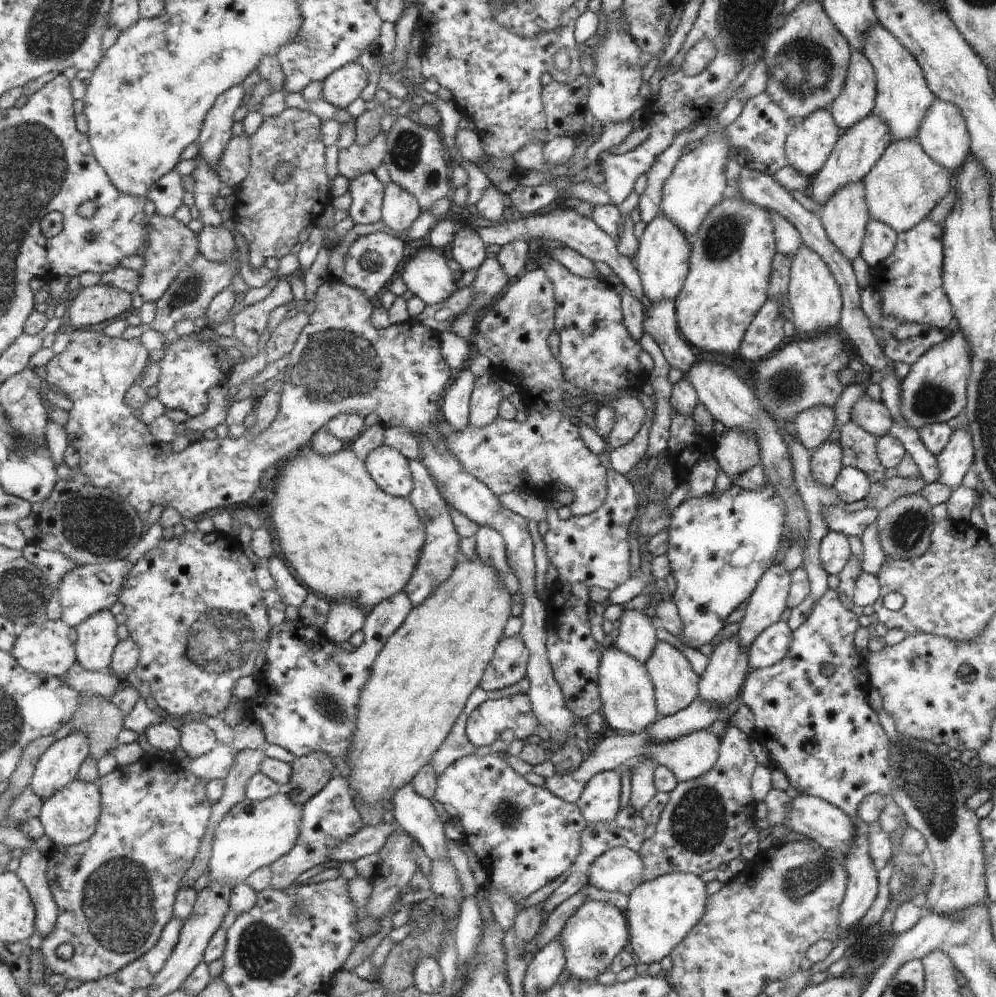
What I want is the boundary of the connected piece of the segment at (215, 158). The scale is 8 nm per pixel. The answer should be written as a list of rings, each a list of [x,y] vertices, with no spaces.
[[[241,85],[219,94],[215,106],[203,120],[197,147],[208,163],[218,172],[218,164],[233,136],[233,121],[237,110],[244,102],[246,92]]]

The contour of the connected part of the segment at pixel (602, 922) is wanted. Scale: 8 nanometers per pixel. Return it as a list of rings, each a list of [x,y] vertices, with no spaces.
[[[589,899],[567,921],[566,927],[558,936],[567,959],[565,968],[571,979],[578,981],[597,981],[597,976],[607,972],[612,967],[612,962],[629,949],[631,940],[628,918],[617,905],[601,899]]]

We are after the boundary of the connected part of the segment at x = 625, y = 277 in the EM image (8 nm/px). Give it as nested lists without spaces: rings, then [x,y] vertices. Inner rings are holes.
[[[575,208],[555,209],[550,213],[543,213],[542,215],[537,214],[523,219],[517,218],[513,222],[503,220],[495,226],[477,227],[476,231],[480,234],[486,246],[499,244],[502,247],[516,240],[529,242],[529,240],[541,240],[541,238],[547,240],[547,244],[553,240],[561,242],[565,247],[580,252],[593,262],[605,262],[617,274],[633,297],[639,300],[646,296],[644,284],[635,262],[631,262],[627,258],[628,256],[619,254],[617,240],[610,234],[607,234],[591,217],[580,215]]]

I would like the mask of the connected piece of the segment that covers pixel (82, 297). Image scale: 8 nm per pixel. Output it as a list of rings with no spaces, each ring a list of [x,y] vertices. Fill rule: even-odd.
[[[109,285],[85,287],[74,298],[68,311],[71,324],[77,328],[93,326],[117,318],[133,308],[133,296],[126,290]]]

